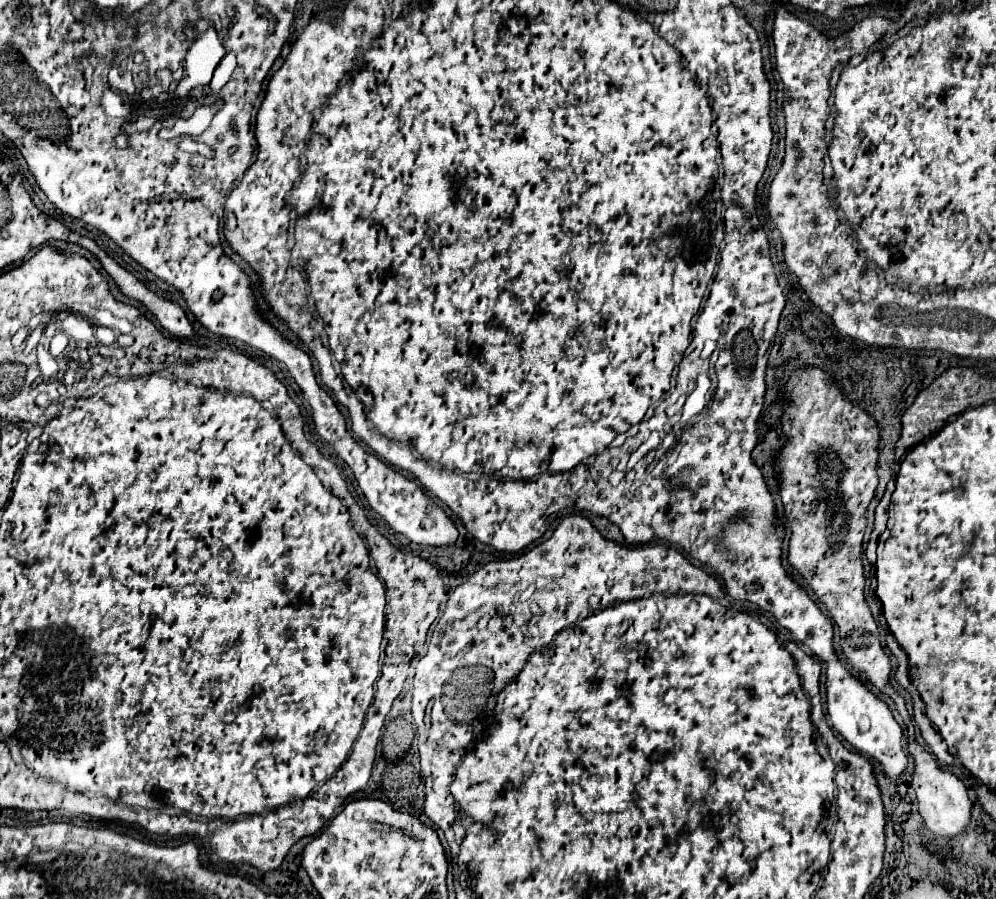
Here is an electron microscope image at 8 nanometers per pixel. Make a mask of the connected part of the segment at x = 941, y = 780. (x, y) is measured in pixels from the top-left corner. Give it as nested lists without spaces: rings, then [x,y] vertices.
[[[912,740],[912,744],[908,744],[908,748],[910,748],[910,754],[914,756],[914,764],[916,764],[912,784],[914,784],[916,798],[918,798],[918,810],[920,810],[920,816],[924,818],[926,828],[944,838],[954,838],[954,836],[964,834],[970,824],[970,808],[972,808],[966,786],[952,772],[940,770],[934,756],[928,754],[916,740]]]

